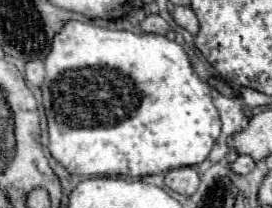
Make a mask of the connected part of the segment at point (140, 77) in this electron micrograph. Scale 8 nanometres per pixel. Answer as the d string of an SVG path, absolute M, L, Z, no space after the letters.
M68 21L62 27L62 33L54 37L54 45L46 57L46 81L42 85L42 97L44 97L44 109L46 109L46 119L48 119L48 133L50 133L50 155L60 161L68 173L72 175L82 175L82 177L94 177L94 175L126 175L126 177L144 177L144 175L156 175L156 173L166 173L174 167L184 167L184 165L198 165L202 163L214 141L220 135L220 115L218 109L212 103L212 89L208 83L204 83L192 69L190 57L186 51L176 43L170 41L162 35L154 33L144 33L136 35L130 31L114 31L106 27L98 27L92 23L82 23L82 21Z

